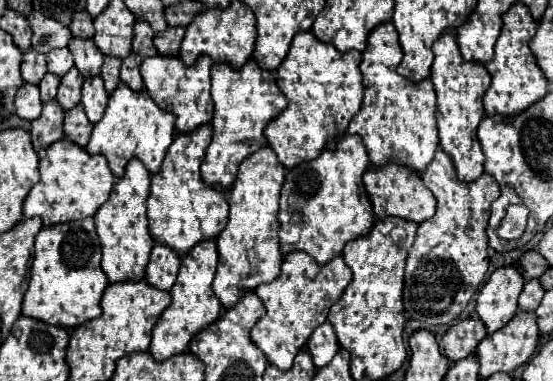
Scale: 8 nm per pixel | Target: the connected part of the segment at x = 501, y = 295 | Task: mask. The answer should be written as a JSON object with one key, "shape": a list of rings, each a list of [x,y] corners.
{"shape":[[[501,267],[493,271],[477,297],[477,315],[485,323],[487,333],[495,333],[513,319],[517,311],[517,297],[523,289],[523,277],[515,267]]]}

